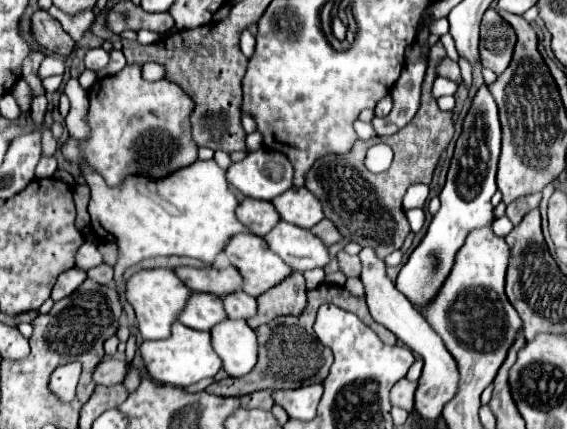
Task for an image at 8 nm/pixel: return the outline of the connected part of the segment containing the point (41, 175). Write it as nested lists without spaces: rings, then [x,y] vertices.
[[[41,158],[39,160],[39,164],[37,164],[35,170],[35,178],[37,180],[42,180],[45,178],[53,177],[53,172],[57,170],[57,162],[55,162],[55,158]]]

